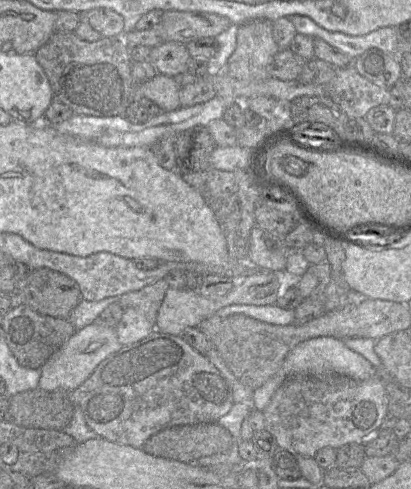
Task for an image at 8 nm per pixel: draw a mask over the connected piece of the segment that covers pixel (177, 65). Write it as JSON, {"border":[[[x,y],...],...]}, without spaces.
{"border":[[[162,42],[151,48],[148,60],[158,74],[179,78],[186,73],[190,57],[185,44]]]}

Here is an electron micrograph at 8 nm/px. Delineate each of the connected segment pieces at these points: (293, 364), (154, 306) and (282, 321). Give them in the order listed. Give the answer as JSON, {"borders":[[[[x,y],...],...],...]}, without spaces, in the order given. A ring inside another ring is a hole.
{"borders":[[[[321,336],[311,338],[296,345],[285,357],[279,371],[262,386],[253,390],[251,406],[262,412],[269,404],[275,391],[293,376],[331,376],[343,375],[354,380],[364,381],[377,376],[376,368],[363,356],[349,349],[342,339]]],[[[160,279],[139,290],[121,295],[118,303],[124,310],[131,307],[141,311],[149,322],[155,324],[158,310],[169,287],[164,279]]],[[[229,305],[219,309],[216,314],[222,319],[233,315],[242,314],[272,325],[289,325],[294,322],[294,310],[284,310],[277,305]]]]}

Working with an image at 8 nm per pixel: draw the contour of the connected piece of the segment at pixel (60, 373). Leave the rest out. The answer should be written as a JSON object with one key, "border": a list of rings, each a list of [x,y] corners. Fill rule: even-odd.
{"border":[[[96,324],[87,325],[76,331],[41,367],[38,388],[49,392],[56,390],[71,392],[91,375],[100,362],[117,352],[121,347],[115,327],[104,327]]]}

